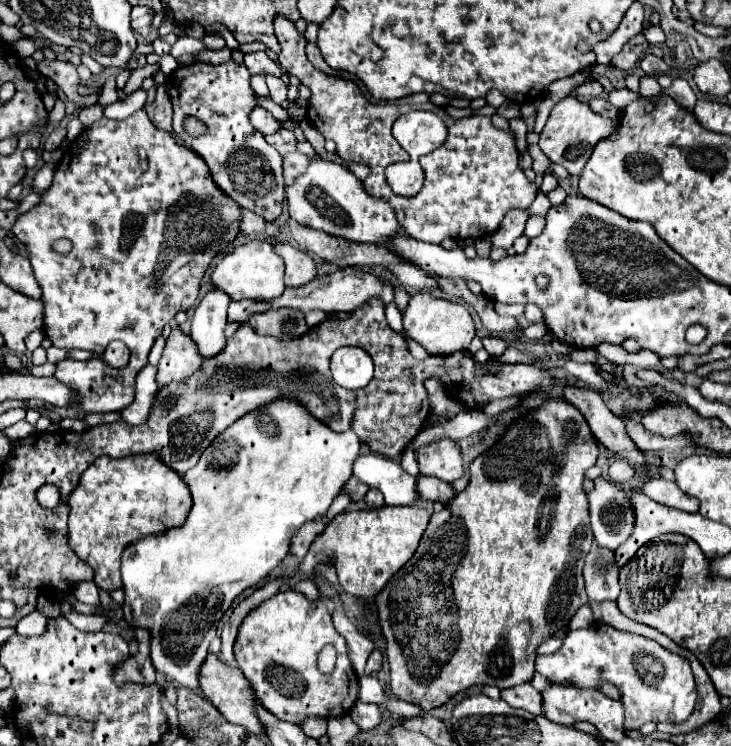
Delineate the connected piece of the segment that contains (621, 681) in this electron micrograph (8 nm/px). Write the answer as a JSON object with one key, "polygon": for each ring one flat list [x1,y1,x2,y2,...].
{"polygon":[[592,624,584,630,568,632,560,650,550,656,538,656,536,664,538,664,538,672,554,684,570,682,578,688,594,688,594,690,600,690,604,682,614,684,620,692,620,702,626,712,626,720,624,720,626,730,638,730,646,722,684,722,694,712,696,706,694,674,690,670,690,664,682,656,668,652,666,648,662,648,658,642,650,638,622,632,608,624]]}

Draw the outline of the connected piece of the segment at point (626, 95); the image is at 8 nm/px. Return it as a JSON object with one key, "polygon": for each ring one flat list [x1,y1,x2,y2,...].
{"polygon":[[622,88,622,90,614,90,614,92,610,92,608,94,608,100,616,106,616,108,620,108,620,110,624,110,630,102,634,102,634,100,640,100,642,96,638,94,638,92,630,92,628,88]]}

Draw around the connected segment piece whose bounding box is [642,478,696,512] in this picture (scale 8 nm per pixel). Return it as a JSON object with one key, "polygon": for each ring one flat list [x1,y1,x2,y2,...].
{"polygon":[[664,478,646,480,642,486,642,492,648,498,652,498,664,506,684,510,684,512,696,512,696,500,692,500,688,494,680,492,680,488,676,488,676,484,670,480,664,480]]}

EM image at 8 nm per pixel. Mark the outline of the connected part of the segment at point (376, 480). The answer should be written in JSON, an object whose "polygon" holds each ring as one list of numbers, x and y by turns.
{"polygon":[[360,454,354,462,354,476,384,494,388,506,416,504,416,476,402,470,398,462,382,454]]}

